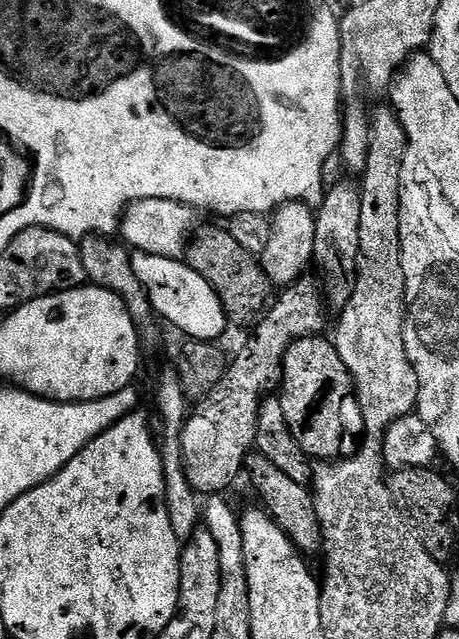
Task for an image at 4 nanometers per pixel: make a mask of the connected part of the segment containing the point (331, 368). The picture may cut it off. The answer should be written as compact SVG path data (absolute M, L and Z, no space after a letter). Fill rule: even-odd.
M322 334L306 335L289 345L283 358L281 390L277 395L285 409L285 420L288 421L293 437L311 461L334 461L340 458L342 451L339 450L343 447L343 406L346 405L347 398L352 398L353 395L351 374L345 361L341 361L341 353L337 353L330 338L323 338Z

